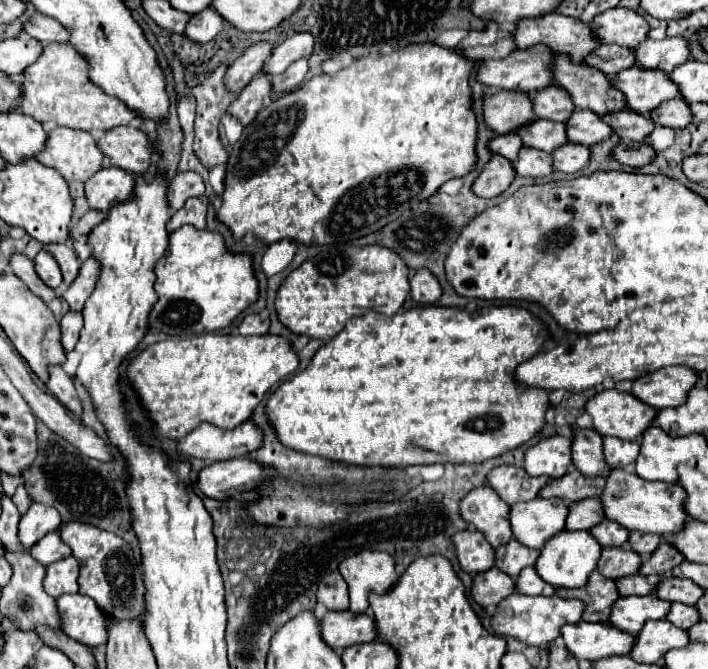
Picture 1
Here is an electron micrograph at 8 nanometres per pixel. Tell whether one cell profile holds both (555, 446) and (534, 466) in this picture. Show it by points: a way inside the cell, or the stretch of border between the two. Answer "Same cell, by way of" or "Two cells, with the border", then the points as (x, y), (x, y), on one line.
Same cell, by way of (544, 450)

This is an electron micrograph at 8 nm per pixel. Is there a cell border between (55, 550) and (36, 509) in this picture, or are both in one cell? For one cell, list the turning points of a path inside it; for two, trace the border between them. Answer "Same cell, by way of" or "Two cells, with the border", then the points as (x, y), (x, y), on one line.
Two cells, with the border (30, 551), (30, 549), (35, 544), (37, 544), (37, 542), (39, 542), (41, 538), (44, 538), (47, 534), (49, 534), (49, 532), (58, 531)

